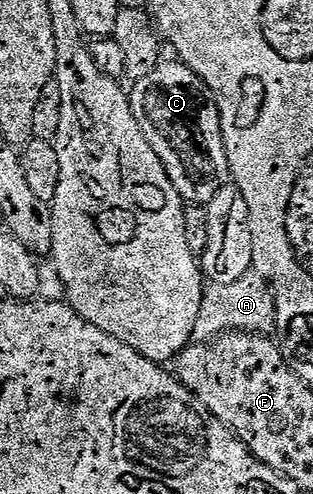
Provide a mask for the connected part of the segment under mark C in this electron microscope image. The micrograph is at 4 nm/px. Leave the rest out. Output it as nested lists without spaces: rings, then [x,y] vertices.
[[[174,58],[167,64],[155,64],[135,80],[138,81],[134,89],[129,89],[128,95],[132,114],[144,138],[148,138],[148,146],[156,150],[156,158],[160,158],[183,201],[209,205],[215,194],[227,187],[230,176],[218,101],[192,69]]]

